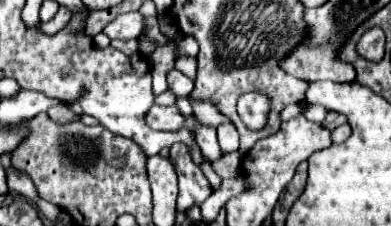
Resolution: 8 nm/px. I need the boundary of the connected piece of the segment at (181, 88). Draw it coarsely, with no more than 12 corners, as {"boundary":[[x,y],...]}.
{"boundary":[[172,69],[168,87],[178,97],[190,95],[194,81]]}

